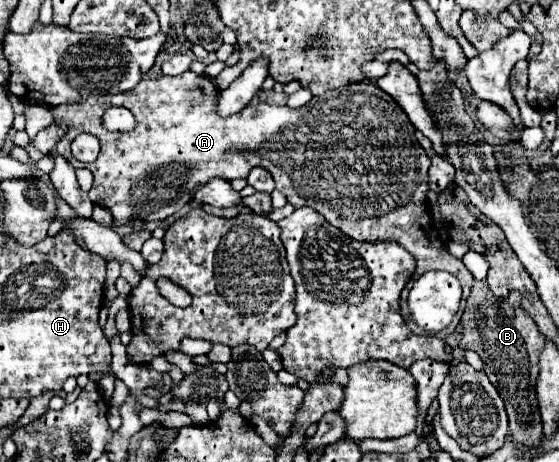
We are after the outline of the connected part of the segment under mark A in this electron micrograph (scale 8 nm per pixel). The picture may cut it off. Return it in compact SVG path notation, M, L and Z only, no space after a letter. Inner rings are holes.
M185 71L183 75L169 77L163 75L159 79L141 81L131 91L107 95L107 97L89 97L77 103L65 103L55 107L55 119L65 121L69 125L69 133L61 139L53 149L51 157L61 155L73 167L87 167L93 173L93 203L103 205L111 211L115 225L127 225L135 219L139 221L161 221L175 215L183 205L187 205L195 191L207 181L219 177L225 181L233 181L237 177L247 177L253 167L263 167L271 173L277 183L277 189L287 197L287 201L297 207L311 207L321 213L331 225L357 241L397 241L409 253L413 253L417 261L417 271L413 273L411 283L404 288L400 297L401 314L405 317L408 327L416 335L427 335L427 332L416 325L410 318L407 304L408 291L411 285L427 271L447 271L455 275L461 283L463 297L459 310L451 321L452 333L461 321L469 289L473 283L473 275L461 263L461 259L451 257L443 239L437 237L431 227L431 211L427 207L427 169L431 165L431 157L415 139L415 127L411 125L405 111L373 81L361 81L357 85L347 85L341 89L333 89L331 95L315 97L315 119L305 121L307 109L291 109L277 107L267 103L247 105L243 111L223 119L215 113L215 103L219 99L219 91L211 79L205 75L197 75L193 71ZM109 107L127 107L135 115L137 127L131 133L131 143L115 143L115 133L107 131L101 123L103 113ZM91 133L101 143L101 153L93 163L81 163L71 155L71 143L77 135ZM203 163L211 163L211 171L201 171Z

